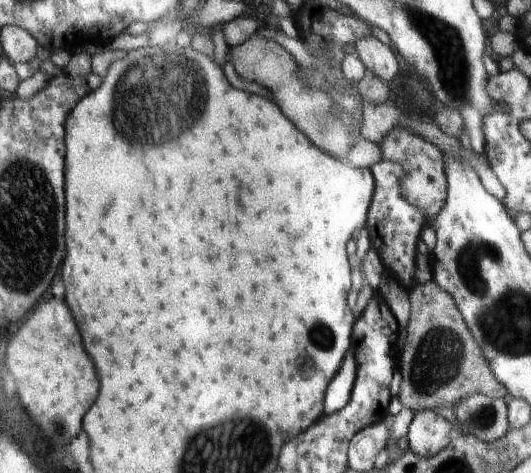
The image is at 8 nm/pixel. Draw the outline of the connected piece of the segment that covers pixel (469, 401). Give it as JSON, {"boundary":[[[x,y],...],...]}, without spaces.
{"boundary":[[[475,393],[458,400],[452,408],[461,432],[482,441],[496,441],[511,428],[507,418],[507,404],[502,398],[492,399]]]}

